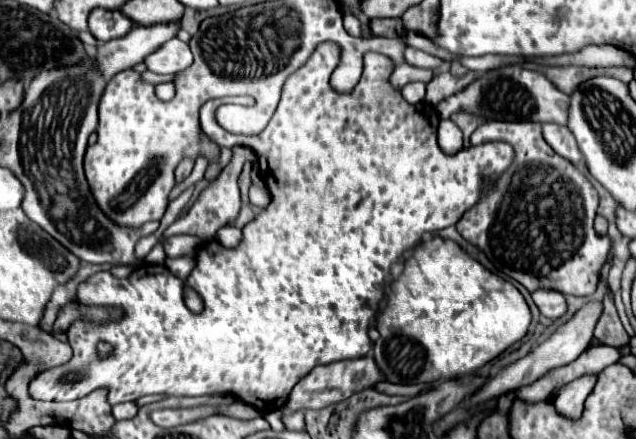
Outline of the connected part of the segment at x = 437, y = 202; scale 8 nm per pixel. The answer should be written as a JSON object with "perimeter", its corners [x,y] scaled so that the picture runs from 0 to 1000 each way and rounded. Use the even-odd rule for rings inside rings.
{"perimeter":[[[511,93],[505,98],[492,125],[486,130],[486,139],[467,157],[445,194],[445,212],[442,212],[442,230],[436,253],[429,257],[423,285],[407,303],[407,308],[366,308],[354,294],[347,294],[338,276],[338,248],[347,235],[376,235],[376,239],[398,239],[395,221],[347,221],[347,226],[332,226],[316,244],[316,294],[322,298],[322,308],[329,317],[335,317],[341,330],[347,335],[363,335],[363,321],[373,321],[376,330],[392,330],[404,358],[407,358],[407,385],[410,385],[410,408],[417,412],[420,431],[426,435],[429,458],[423,462],[420,476],[414,476],[395,508],[388,508],[382,517],[382,549],[373,567],[354,567],[351,558],[344,558],[344,549],[332,544],[325,554],[319,554],[313,563],[310,576],[310,608],[303,613],[303,622],[294,631],[294,645],[319,677],[322,686],[322,704],[316,713],[300,713],[291,690],[288,690],[288,640],[281,631],[275,631],[259,604],[234,604],[234,599],[222,599],[203,631],[187,636],[181,626],[175,626],[171,617],[159,617],[146,631],[140,631],[134,645],[124,649],[121,663],[121,690],[131,699],[175,699],[175,704],[187,704],[190,722],[184,727],[168,727],[168,731],[140,731],[140,727],[124,727],[118,736],[112,736],[112,745],[105,749],[105,768],[108,768],[108,786],[115,790],[115,818],[96,836],[83,836],[74,841],[68,850],[61,850],[49,877],[46,877],[46,895],[52,909],[61,913],[115,913],[124,909],[137,895],[143,895],[153,882],[168,882],[171,900],[168,913],[175,923],[193,918],[193,913],[212,913],[225,900],[237,900],[237,895],[256,895],[256,900],[294,900],[294,904],[310,904],[310,900],[325,900],[325,895],[363,895],[369,904],[376,904],[379,913],[404,927],[407,936],[420,941],[429,932],[439,932],[458,882],[480,859],[492,836],[498,831],[514,831],[524,822],[536,822],[536,818],[558,818],[558,813],[571,813],[577,809],[580,790],[583,790],[583,772],[577,763],[583,727],[590,722],[593,704],[596,704],[596,686],[602,681],[602,645],[615,622],[615,604],[624,599],[634,581],[634,572],[640,572],[643,563],[653,563],[662,549],[662,535],[668,526],[684,531],[693,526],[706,513],[715,513],[719,499],[741,476],[747,462],[753,462],[756,453],[756,421],[766,417],[778,417],[778,408],[785,399],[791,399],[791,390],[797,390],[797,380],[803,380],[810,353],[807,353],[807,335],[800,326],[791,321],[772,321],[772,326],[759,326],[750,335],[737,335],[728,339],[715,353],[703,353],[693,344],[693,335],[687,330],[687,253],[681,239],[675,235],[656,235],[656,239],[643,239],[631,212],[624,203],[618,203],[612,194],[612,171],[618,162],[615,134],[608,134],[605,125],[596,121],[574,121],[571,130],[571,171],[564,180],[564,194],[558,194],[558,203],[552,212],[530,212],[520,194],[517,194],[517,175],[524,166],[524,157],[533,148],[536,134],[536,112],[530,98]],[[153,777],[168,777],[181,790],[181,800],[168,813],[159,818],[153,813]],[[112,850],[124,850],[127,863],[121,868],[102,868],[105,854]]]}

